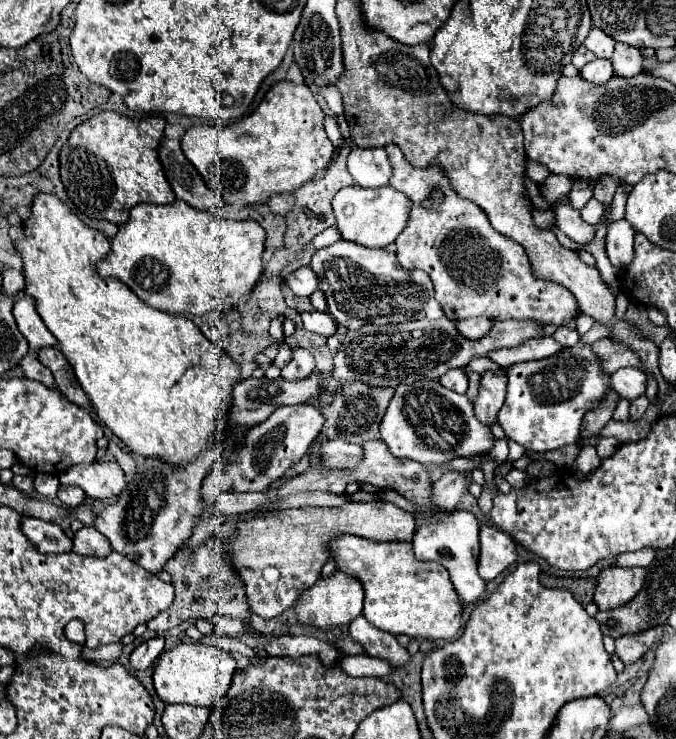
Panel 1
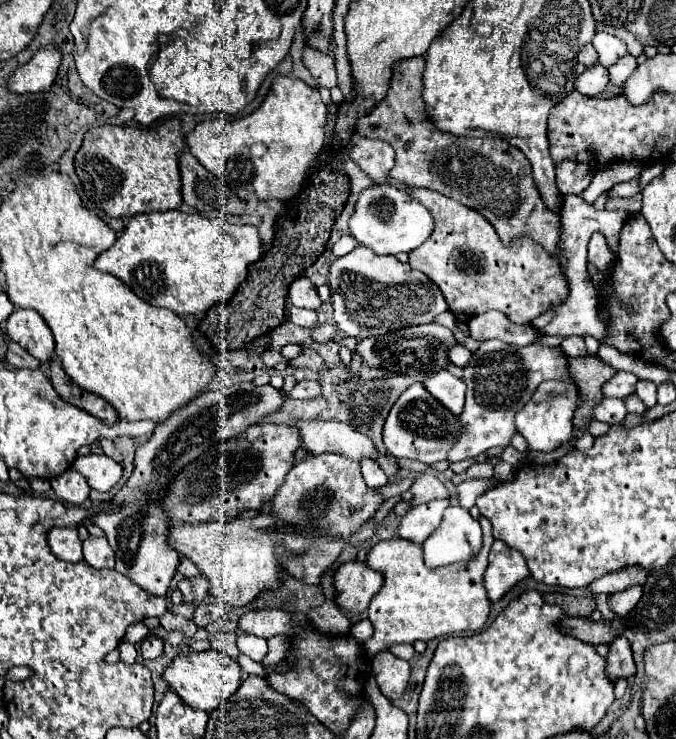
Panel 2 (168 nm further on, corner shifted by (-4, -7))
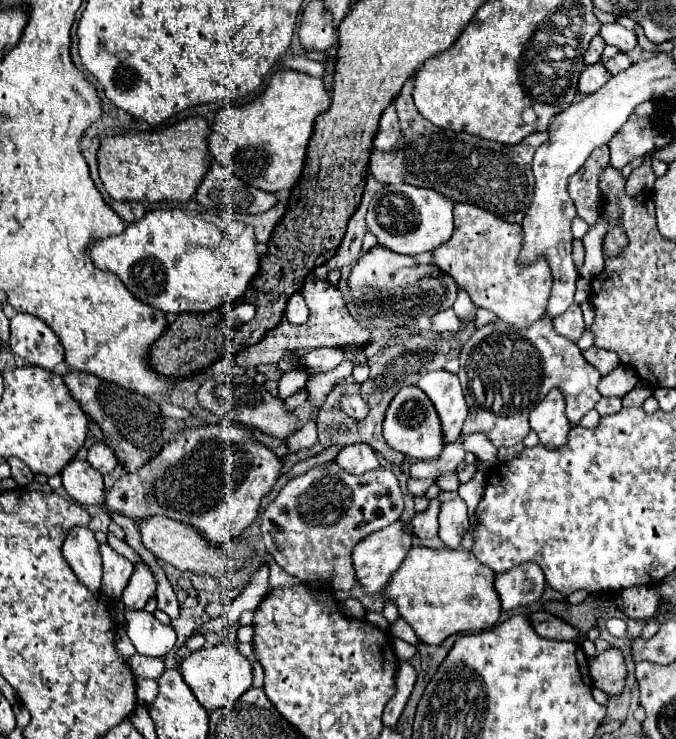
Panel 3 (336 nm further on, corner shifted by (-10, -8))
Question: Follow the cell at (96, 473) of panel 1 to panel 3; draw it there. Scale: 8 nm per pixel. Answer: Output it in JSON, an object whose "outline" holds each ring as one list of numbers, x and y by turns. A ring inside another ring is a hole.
{"outline":[[96,442,90,450,88,450,88,462,102,474,112,472,118,466,118,460,114,456,114,452,104,444,104,442]]}

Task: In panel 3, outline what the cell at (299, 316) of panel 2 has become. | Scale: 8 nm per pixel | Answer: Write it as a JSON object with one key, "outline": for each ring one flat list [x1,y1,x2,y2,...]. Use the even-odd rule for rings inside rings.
{"outline":[[294,292,292,294,292,298,286,304,284,316,292,324,302,324,308,318,308,308,306,308,306,302,304,302,304,298,302,298,300,292]]}

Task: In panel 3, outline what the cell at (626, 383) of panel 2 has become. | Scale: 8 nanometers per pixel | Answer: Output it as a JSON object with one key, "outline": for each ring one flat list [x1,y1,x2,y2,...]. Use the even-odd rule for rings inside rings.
{"outline":[[620,364,610,374,600,378,598,390,602,392,602,396,618,396,618,398,622,398,638,382,640,382,640,378,636,376,636,372,632,372,632,368,624,368,624,364]]}

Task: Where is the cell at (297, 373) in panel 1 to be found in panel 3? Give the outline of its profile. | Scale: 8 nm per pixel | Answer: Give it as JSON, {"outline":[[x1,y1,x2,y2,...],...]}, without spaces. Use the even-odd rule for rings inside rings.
{"outline":[[344,396,342,398,342,402,340,402,340,406,344,408,344,412,348,414,348,416,352,416,354,420,366,420,366,416,368,416,368,412,370,412,370,406,360,398,360,396]]}

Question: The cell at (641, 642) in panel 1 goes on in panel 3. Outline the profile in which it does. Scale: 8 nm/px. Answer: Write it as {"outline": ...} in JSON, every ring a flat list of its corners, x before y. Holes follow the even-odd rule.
{"outline":[[608,648,600,656,592,658,588,662,590,668,590,678,594,688,600,688,608,696,616,696,624,688,624,678,626,678,626,666,622,652,616,648]]}

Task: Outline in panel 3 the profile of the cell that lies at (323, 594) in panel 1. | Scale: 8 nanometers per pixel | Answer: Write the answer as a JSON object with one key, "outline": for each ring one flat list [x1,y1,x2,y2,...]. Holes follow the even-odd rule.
{"outline":[[402,520,392,522,390,526,368,534,366,538,362,538,356,546,354,546,354,554,352,560,356,564,356,572,358,572,358,582,366,588,366,592,374,594,376,590,382,590,390,576,396,572,396,568,400,568,400,564,404,562,408,550,412,548,412,534,406,528,406,524]]}

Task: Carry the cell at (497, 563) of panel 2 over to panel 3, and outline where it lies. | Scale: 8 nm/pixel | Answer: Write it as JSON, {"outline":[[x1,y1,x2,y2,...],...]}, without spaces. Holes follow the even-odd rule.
{"outline":[[533,562,496,574,496,590,502,600,502,610,514,610,540,600,544,584,544,574]]}

